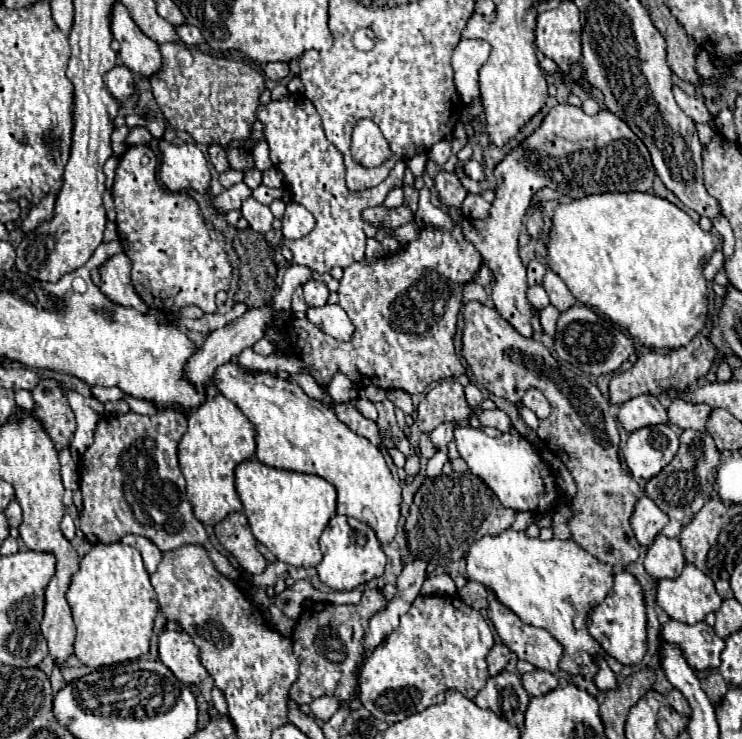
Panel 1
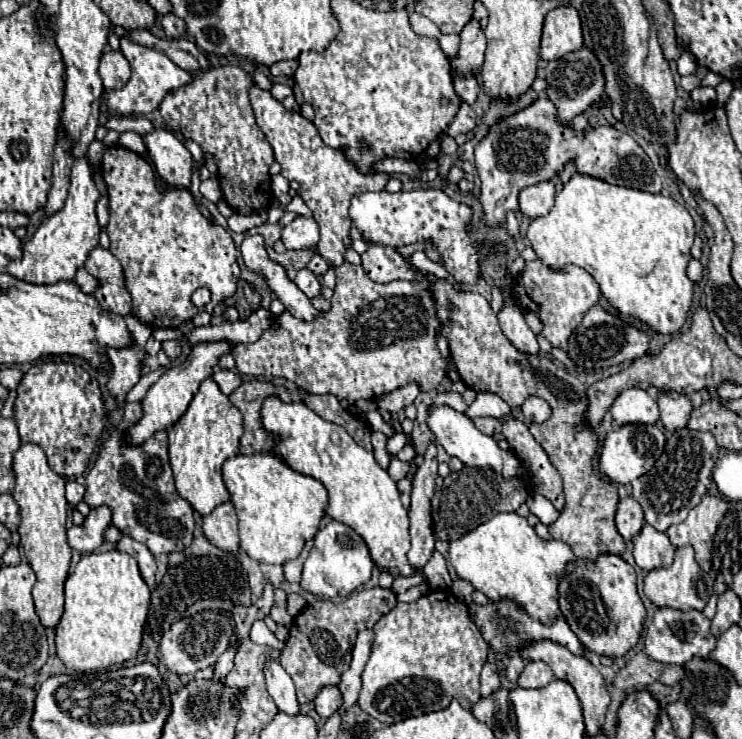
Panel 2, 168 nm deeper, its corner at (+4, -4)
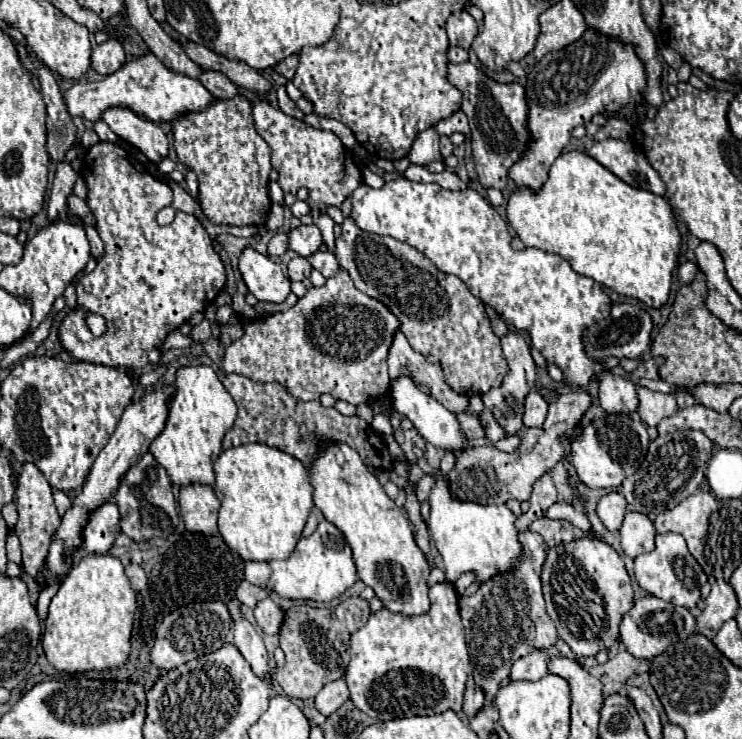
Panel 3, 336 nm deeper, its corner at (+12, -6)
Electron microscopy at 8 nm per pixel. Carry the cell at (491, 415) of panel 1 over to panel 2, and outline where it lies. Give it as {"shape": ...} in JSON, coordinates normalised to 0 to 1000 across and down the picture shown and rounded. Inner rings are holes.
{"shape":[[[644,564],[644,567],[639,567],[639,575],[642,575],[652,589],[660,589],[660,591],[677,583],[677,581],[674,581],[674,570],[666,567],[666,564]]]}

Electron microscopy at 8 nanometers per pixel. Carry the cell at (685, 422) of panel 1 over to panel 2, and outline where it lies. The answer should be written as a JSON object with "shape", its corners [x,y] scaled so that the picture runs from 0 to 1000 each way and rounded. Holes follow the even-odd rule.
{"shape":[[[914,529],[889,532],[887,551],[889,551],[889,570],[900,583],[922,581],[927,572],[927,564],[933,559],[930,540]]]}

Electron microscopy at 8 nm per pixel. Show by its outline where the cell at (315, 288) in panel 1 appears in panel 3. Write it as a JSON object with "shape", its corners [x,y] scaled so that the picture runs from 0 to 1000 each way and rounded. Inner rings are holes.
{"shape":[[[396,348],[388,356],[388,375],[391,375],[391,380],[410,380],[410,378],[415,378],[418,367],[420,367],[420,361],[418,361],[415,350],[410,350],[410,348]]]}

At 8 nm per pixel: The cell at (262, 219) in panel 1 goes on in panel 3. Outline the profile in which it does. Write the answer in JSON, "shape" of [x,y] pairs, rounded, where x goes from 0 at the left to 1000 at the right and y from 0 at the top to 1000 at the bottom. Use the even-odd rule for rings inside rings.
{"shape":[[[329,334],[321,353],[326,378],[345,405],[361,410],[385,407],[391,399],[391,378],[383,372],[375,356],[358,345],[350,345],[342,334]]]}

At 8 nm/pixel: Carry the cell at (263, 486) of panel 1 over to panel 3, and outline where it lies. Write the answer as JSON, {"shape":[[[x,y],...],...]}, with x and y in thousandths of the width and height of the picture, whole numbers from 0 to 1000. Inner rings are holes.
{"shape":[[[323,602],[299,610],[288,627],[288,667],[299,686],[294,716],[299,729],[329,759],[388,756],[399,743],[412,702],[423,686],[420,651],[412,632],[394,616],[353,602]]]}

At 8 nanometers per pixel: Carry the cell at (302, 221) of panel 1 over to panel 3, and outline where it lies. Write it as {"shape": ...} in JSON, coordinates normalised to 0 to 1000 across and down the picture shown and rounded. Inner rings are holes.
{"shape":[[[404,304],[388,313],[388,337],[404,348],[415,348],[434,332],[434,315],[426,304]]]}

